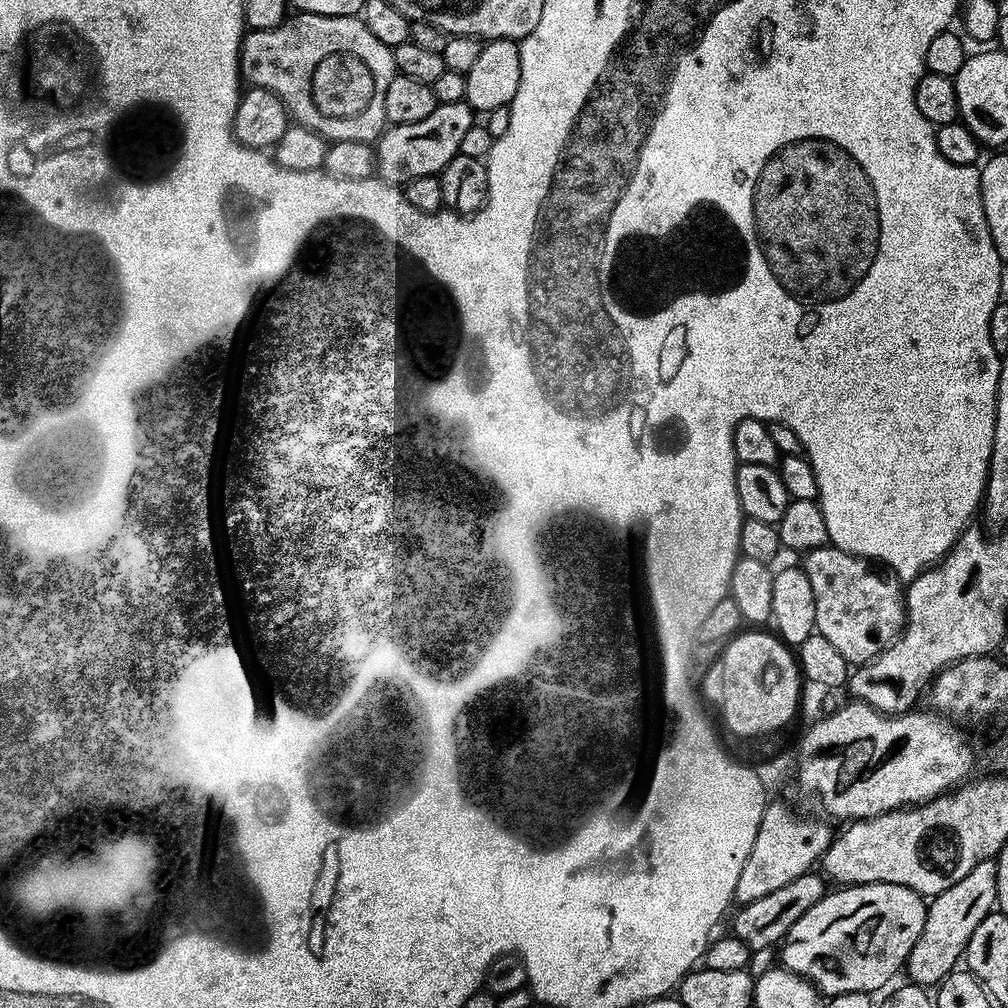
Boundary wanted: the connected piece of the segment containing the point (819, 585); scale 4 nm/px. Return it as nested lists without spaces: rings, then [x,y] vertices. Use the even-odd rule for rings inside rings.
[[[835,546],[815,548],[803,553],[802,567],[806,578],[810,578],[810,590],[814,590],[814,618],[816,632],[838,649],[838,654],[846,658],[849,665],[859,666],[873,660],[880,652],[885,652],[904,630],[906,609],[905,589],[895,575],[883,576],[875,572],[873,565],[863,556],[853,556]]]

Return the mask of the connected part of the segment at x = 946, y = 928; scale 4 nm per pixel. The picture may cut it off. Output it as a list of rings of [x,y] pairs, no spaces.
[[[995,859],[983,860],[966,874],[966,878],[954,882],[950,890],[942,890],[942,894],[931,897],[926,914],[926,926],[914,942],[914,950],[910,950],[906,965],[907,978],[913,985],[920,985],[925,990],[939,986],[951,972],[957,971],[959,962],[968,951],[970,934],[978,930],[978,922],[986,918],[996,908],[996,887],[998,874]]]

